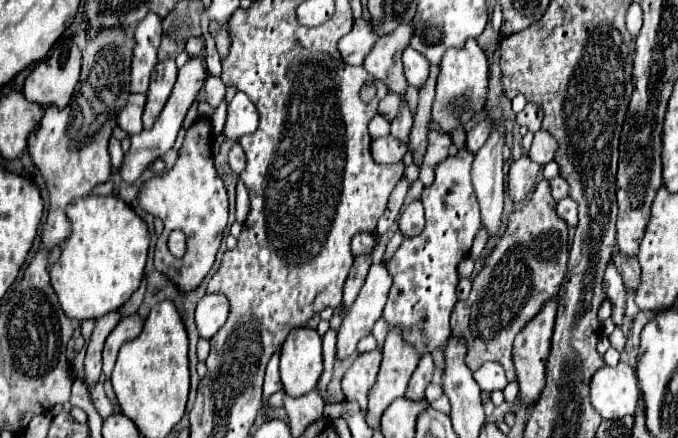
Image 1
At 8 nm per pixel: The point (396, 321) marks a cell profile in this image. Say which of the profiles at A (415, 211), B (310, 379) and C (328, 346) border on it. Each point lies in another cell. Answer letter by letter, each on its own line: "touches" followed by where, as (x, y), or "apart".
A: touches (424, 221)
B: apart
C: apart

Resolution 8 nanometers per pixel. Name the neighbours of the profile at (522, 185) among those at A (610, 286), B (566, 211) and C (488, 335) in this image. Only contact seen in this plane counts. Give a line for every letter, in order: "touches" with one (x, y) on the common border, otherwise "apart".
A: apart
B: apart
C: touches (529, 193)

